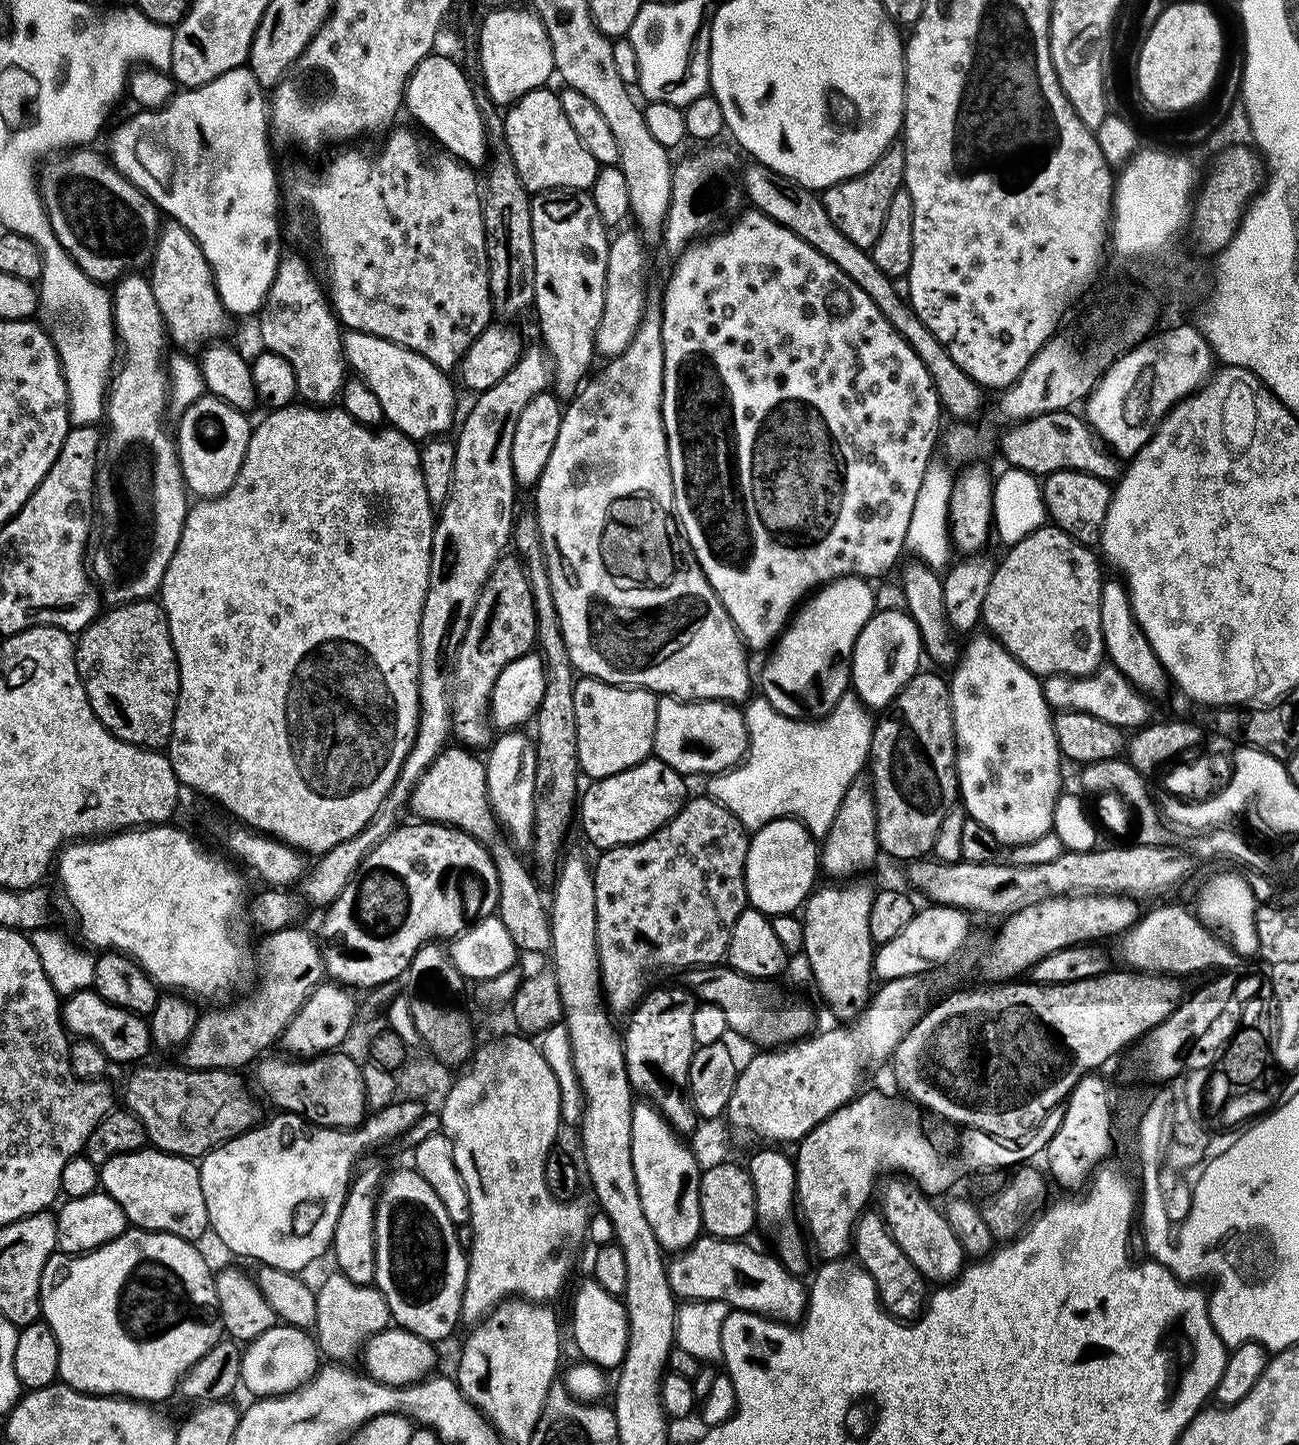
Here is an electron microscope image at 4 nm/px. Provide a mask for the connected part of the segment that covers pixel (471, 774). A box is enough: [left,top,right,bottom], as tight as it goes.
[408,744,498,842]

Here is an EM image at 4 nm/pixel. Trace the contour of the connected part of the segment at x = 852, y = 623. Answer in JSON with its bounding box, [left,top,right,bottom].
[758,576,878,720]

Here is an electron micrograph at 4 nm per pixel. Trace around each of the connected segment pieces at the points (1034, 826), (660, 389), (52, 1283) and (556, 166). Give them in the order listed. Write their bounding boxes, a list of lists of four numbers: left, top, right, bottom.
[[948,634,1062,846],[534,303,754,702],[40,1228,225,1402],[504,86,601,194]]

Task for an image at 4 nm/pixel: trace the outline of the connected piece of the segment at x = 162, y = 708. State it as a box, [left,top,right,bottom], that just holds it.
[74,598,180,750]

